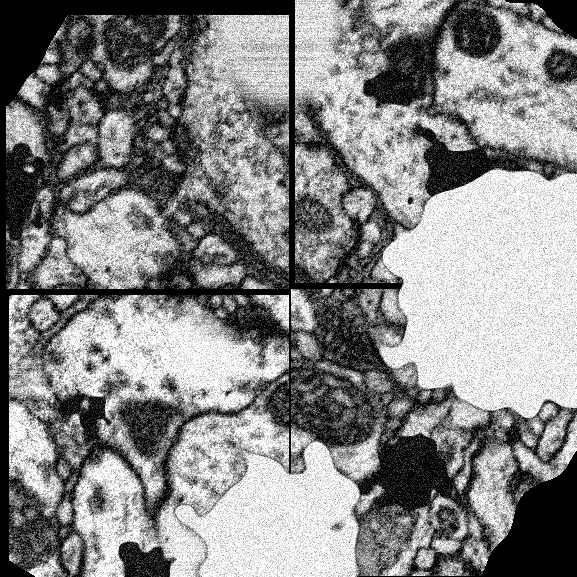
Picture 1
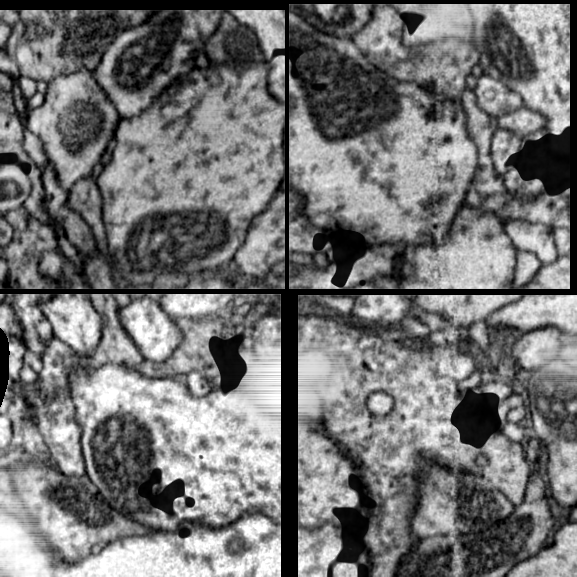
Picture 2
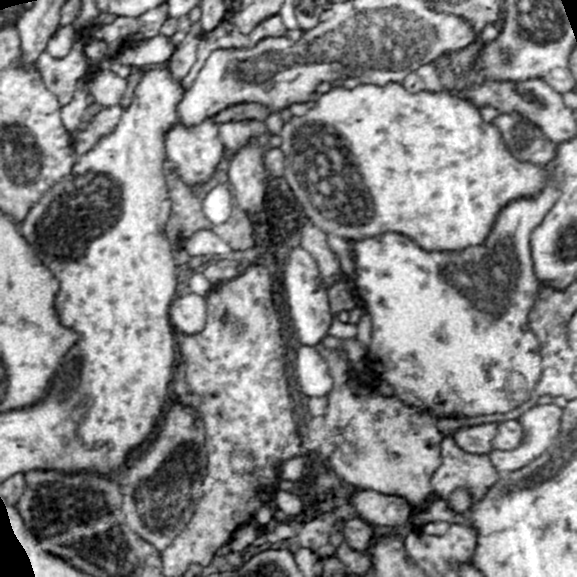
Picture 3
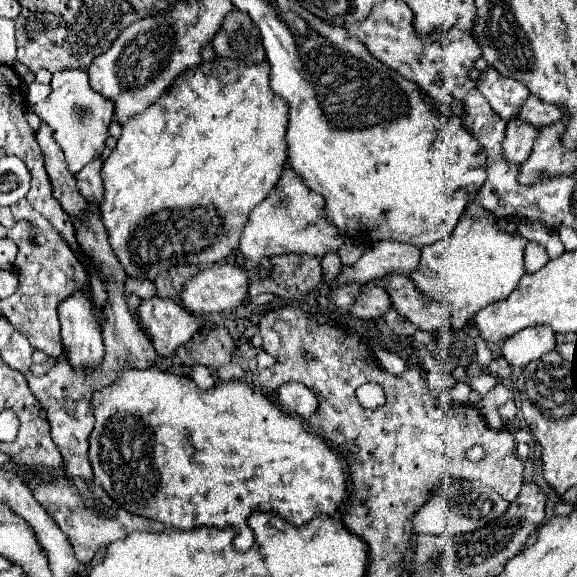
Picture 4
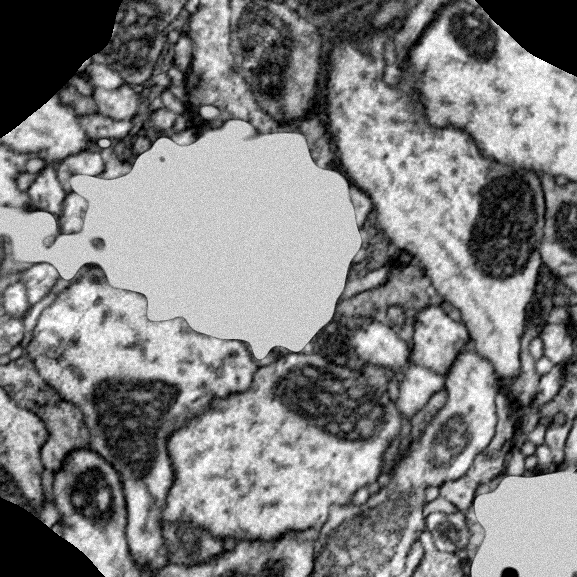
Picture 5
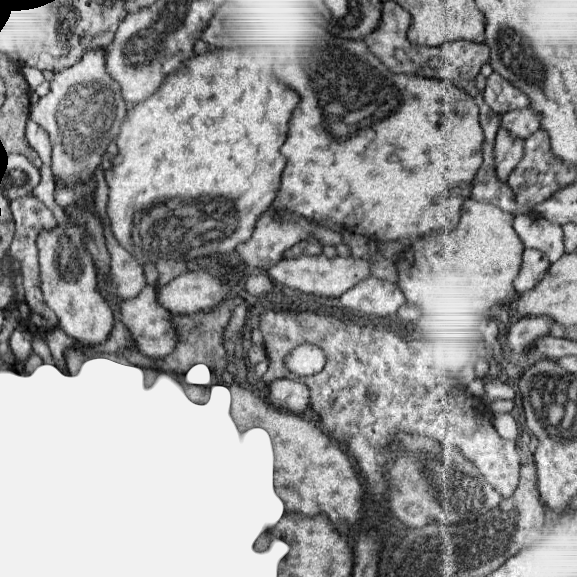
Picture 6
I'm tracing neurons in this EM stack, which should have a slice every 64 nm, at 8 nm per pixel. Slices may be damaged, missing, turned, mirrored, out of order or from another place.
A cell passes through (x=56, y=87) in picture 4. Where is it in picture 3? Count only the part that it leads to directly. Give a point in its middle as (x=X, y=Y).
(x=378, y=38)

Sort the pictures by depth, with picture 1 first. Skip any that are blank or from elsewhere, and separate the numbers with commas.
1, 3, 5, 6, 2, 4

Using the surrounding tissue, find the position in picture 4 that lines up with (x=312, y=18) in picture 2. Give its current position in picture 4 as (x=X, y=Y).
(x=319, y=14)

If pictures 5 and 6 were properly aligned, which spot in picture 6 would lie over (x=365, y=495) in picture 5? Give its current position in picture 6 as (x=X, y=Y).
(x=111, y=159)

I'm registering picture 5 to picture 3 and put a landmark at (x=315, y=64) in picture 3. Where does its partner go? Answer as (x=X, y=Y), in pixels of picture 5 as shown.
(x=400, y=485)

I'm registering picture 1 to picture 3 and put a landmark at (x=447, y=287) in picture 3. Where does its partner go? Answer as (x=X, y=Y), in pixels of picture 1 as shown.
(x=173, y=394)

